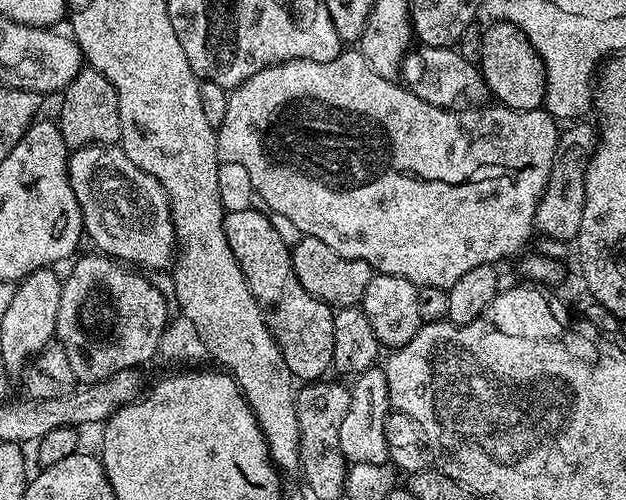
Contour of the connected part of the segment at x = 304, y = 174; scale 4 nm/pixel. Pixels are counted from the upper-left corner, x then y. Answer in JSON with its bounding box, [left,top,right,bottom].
[216,50,561,290]

